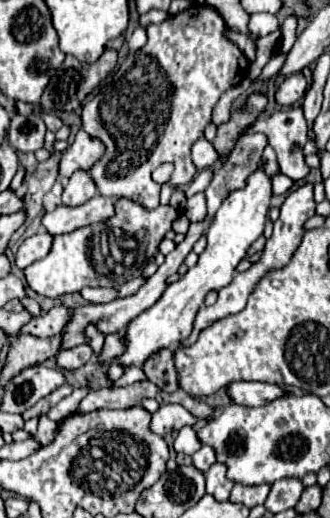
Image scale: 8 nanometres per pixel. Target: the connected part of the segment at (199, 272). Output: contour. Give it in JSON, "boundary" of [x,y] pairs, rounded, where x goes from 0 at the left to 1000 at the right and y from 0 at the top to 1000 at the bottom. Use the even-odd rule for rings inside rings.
{"boundary":[[[788,311],[782,326],[770,334],[758,334],[758,342],[745,346],[745,357],[733,365],[703,369],[679,384],[667,403],[655,407],[655,419],[624,446],[630,477],[606,492],[600,508],[582,519],[570,519],[570,527],[545,542],[509,550],[491,577],[479,577],[479,585],[467,585],[467,593],[430,600],[430,608],[418,608],[412,616],[394,620],[394,627],[382,631],[382,643],[376,643],[382,678],[345,693],[358,705],[424,708],[461,681],[473,681],[497,670],[527,674],[545,666],[552,654],[564,654],[576,647],[588,612],[600,604],[600,593],[618,585],[624,566],[636,558],[661,562],[661,558],[697,550],[697,542],[709,539],[709,527],[715,527],[715,512],[745,496],[758,473],[794,454],[806,419],[812,419],[812,403],[818,403],[818,380],[824,380],[824,342],[800,330],[800,315]]]}

